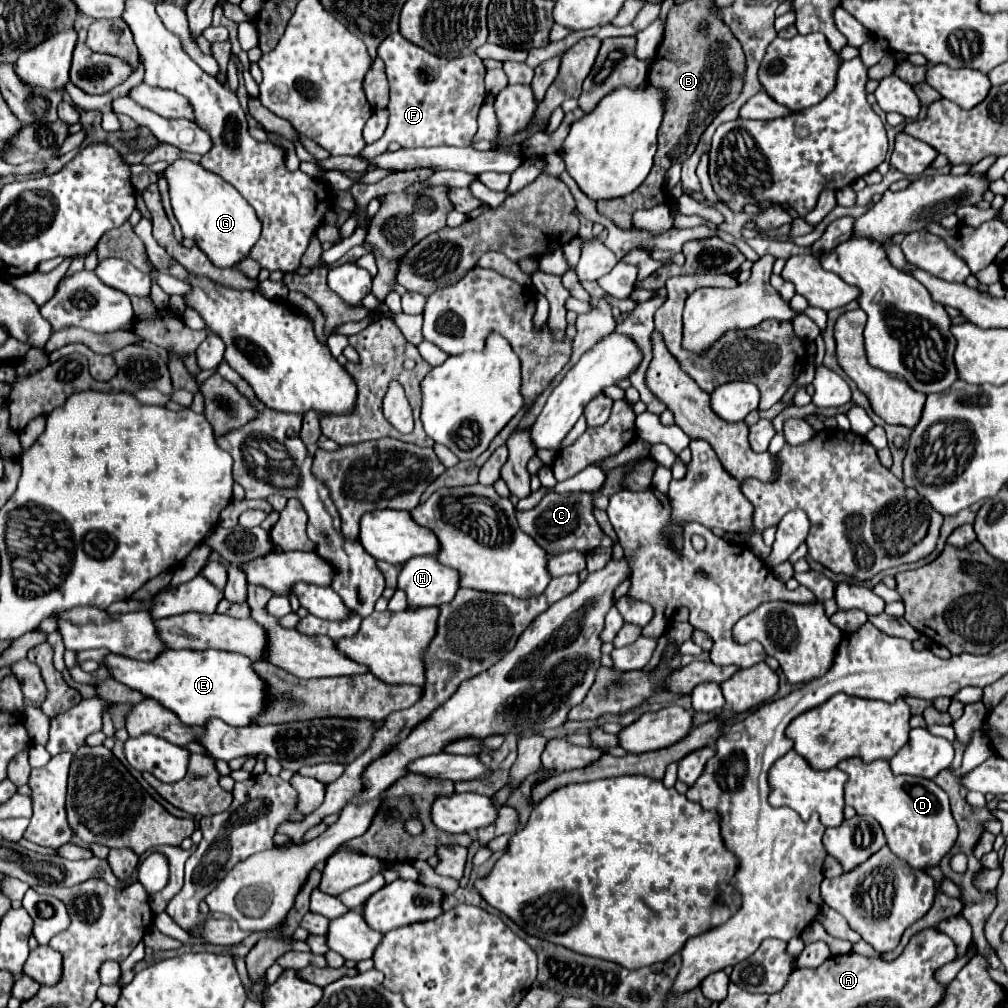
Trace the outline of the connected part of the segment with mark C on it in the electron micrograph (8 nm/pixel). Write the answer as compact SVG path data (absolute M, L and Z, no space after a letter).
M546 493L542 501L530 511L518 511L518 525L520 529L530 535L548 555L558 555L566 551L580 551L588 553L596 547L614 547L614 541L596 525L592 515L592 501L594 495L590 493Z

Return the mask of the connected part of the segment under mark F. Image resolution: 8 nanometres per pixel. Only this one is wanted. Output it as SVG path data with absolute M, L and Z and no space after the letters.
M392 33L380 43L378 57L386 63L390 83L388 127L380 141L368 145L360 157L376 157L386 151L388 143L396 141L402 147L468 147L478 131L478 111L484 103L484 63L472 53L468 59L442 59L430 55L418 45L406 41L400 33Z

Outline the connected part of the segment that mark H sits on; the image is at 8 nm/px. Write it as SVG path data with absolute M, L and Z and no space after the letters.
M418 555L402 565L398 589L408 595L410 607L438 607L456 595L456 571L440 565L434 555Z

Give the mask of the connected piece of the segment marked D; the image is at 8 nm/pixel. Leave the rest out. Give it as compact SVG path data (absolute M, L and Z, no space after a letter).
M854 757L840 761L838 767L848 773L846 805L852 805L858 815L874 817L882 825L888 847L896 857L920 871L940 865L956 843L958 827L950 813L948 795L934 781L924 777L894 775L890 763L884 759L864 763Z

